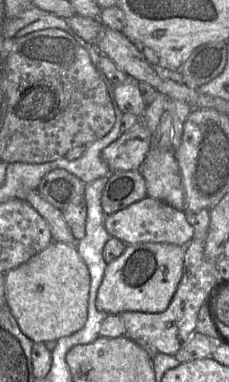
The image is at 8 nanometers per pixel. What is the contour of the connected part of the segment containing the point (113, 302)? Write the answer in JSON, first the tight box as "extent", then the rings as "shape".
{"extent":[96,243,185,315],"shape":[[[166,243],[128,245],[121,256],[107,264],[97,293],[96,307],[109,315],[123,312],[164,312],[181,281],[185,247]]]}

